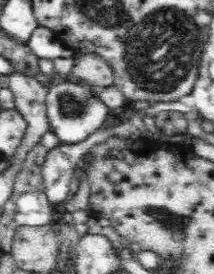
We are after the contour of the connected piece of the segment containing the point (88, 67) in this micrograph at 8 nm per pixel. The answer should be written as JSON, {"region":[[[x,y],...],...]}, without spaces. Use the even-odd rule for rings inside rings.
{"region":[[[94,53],[82,55],[80,60],[76,60],[71,73],[96,88],[112,86],[114,82],[112,65],[104,57]]]}

